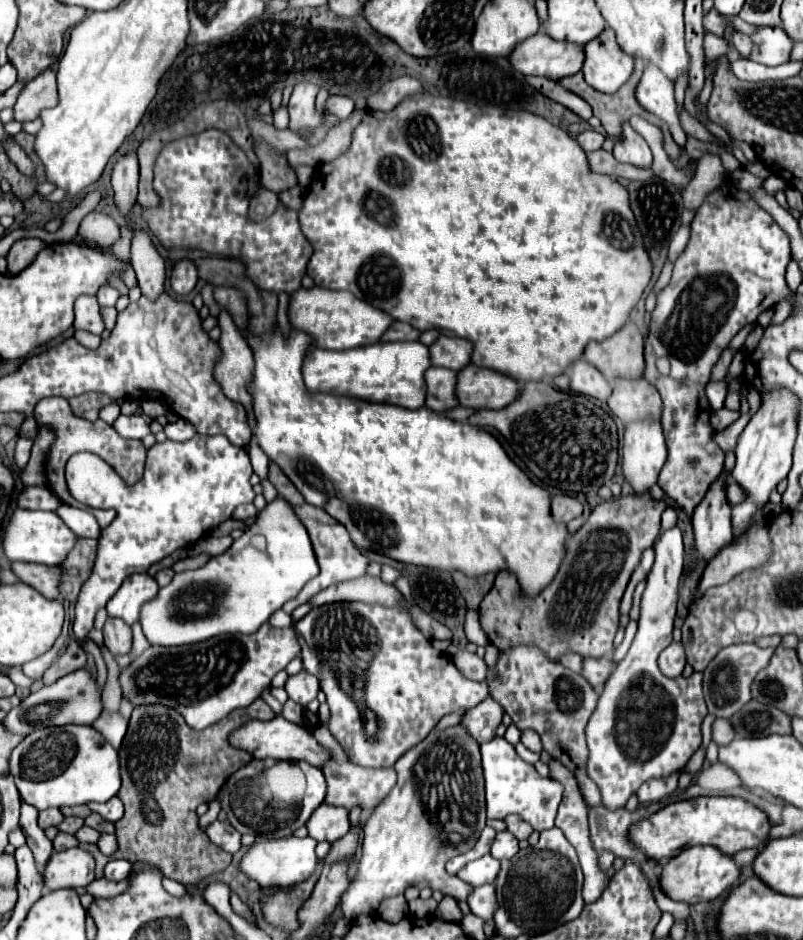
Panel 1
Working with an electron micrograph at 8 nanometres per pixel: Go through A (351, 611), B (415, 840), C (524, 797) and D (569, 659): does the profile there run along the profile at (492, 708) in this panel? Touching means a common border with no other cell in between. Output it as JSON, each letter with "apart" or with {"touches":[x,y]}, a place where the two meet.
{"A":{"touches":[476,705]},"B":{"touches":[469,735]},"C":{"touches":[488,741]},"D":"apart"}

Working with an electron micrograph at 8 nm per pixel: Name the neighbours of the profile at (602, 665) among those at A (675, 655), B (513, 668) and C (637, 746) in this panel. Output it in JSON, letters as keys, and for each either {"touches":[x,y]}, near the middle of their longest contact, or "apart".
{"A":"apart","B":{"touches":[588,682]},"C":{"touches":[607,678]}}

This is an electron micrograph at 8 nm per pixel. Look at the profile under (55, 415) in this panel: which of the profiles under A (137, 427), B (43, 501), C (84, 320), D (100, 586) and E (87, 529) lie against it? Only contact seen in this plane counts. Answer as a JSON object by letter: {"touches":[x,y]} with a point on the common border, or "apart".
{"A":{"touches":[123,436]},"B":{"touches":[55,493]},"C":"apart","D":{"touches":[108,464]},"E":{"touches":[72,505]}}

